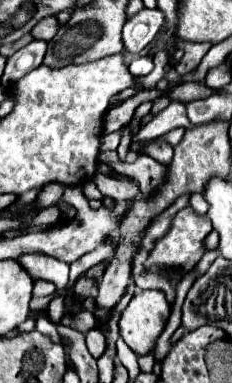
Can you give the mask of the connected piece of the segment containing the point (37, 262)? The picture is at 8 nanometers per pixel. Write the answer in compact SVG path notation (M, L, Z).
M24 253L18 257L18 263L30 273L34 279L52 281L65 298L72 298L72 287L68 287L68 265L48 257L44 253Z

